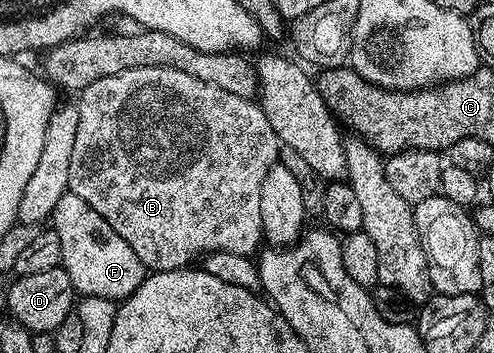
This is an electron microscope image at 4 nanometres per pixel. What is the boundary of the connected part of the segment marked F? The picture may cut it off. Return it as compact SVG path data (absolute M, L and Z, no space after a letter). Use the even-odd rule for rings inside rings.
M69 190L61 194L50 223L57 238L61 238L61 267L69 274L69 282L73 282L80 297L96 296L121 302L129 298L148 275L148 268L137 254L133 254L129 242L125 242L125 238L121 238L121 234L117 234L117 230L113 230L113 226L85 202L85 198L77 198L77 194Z

